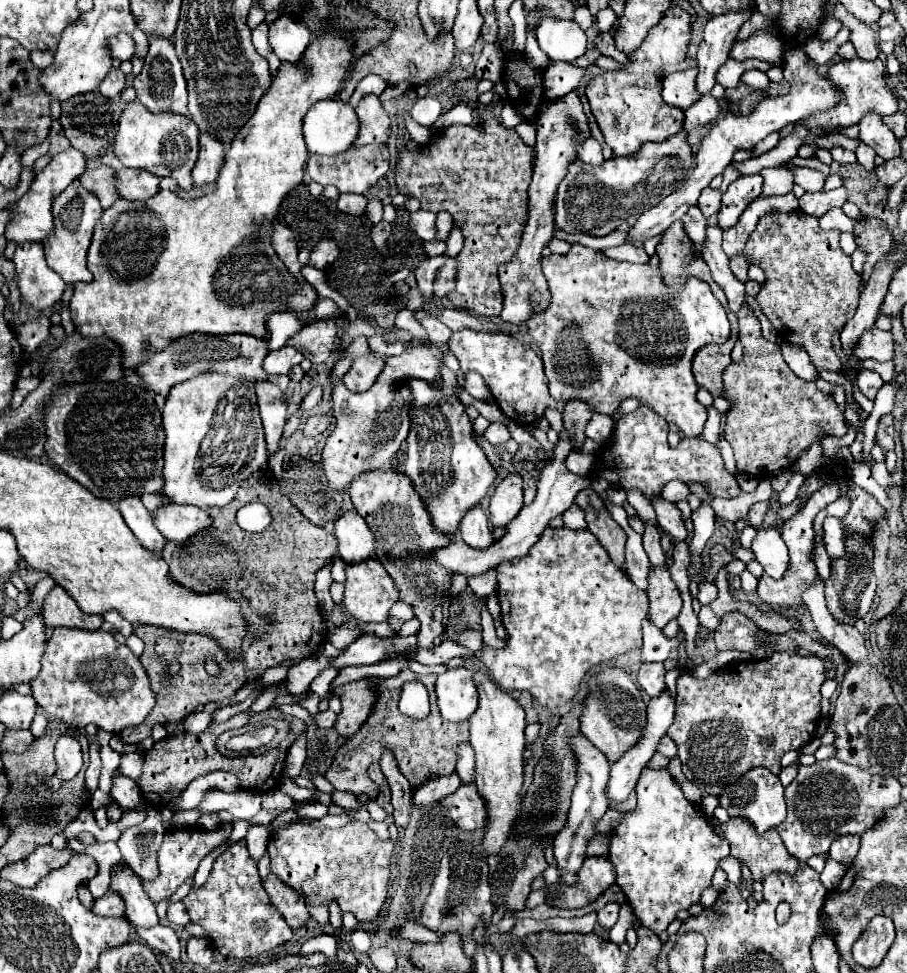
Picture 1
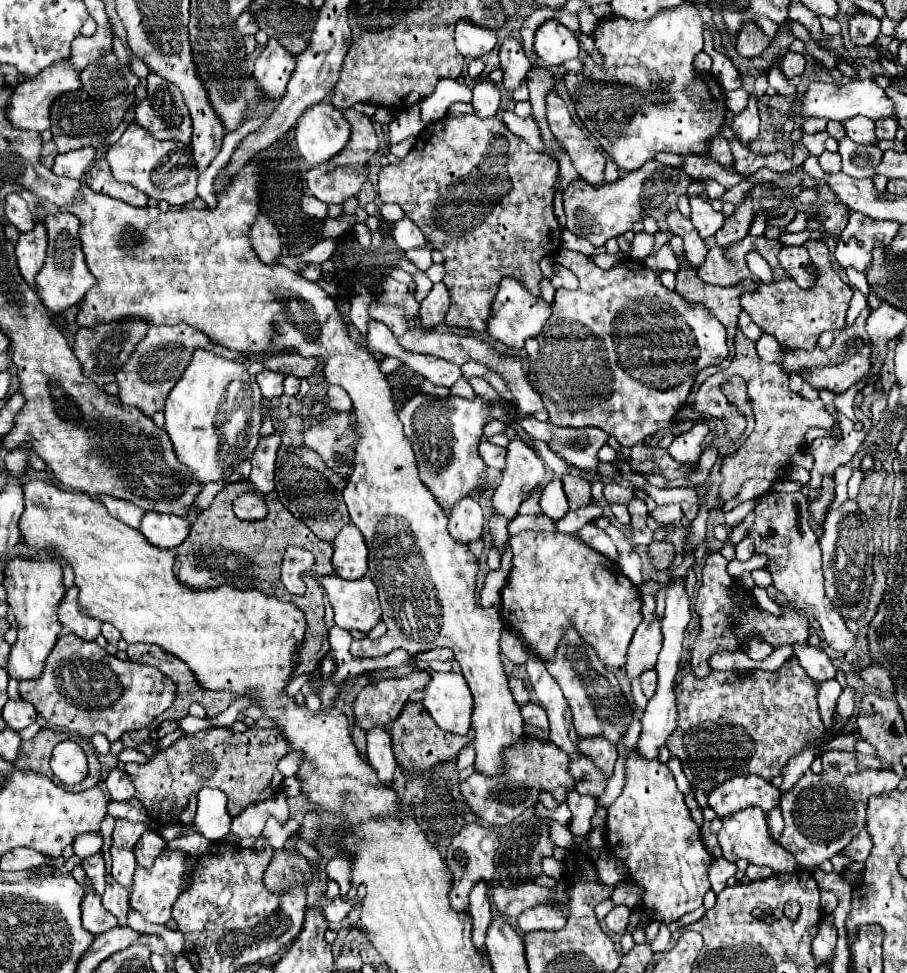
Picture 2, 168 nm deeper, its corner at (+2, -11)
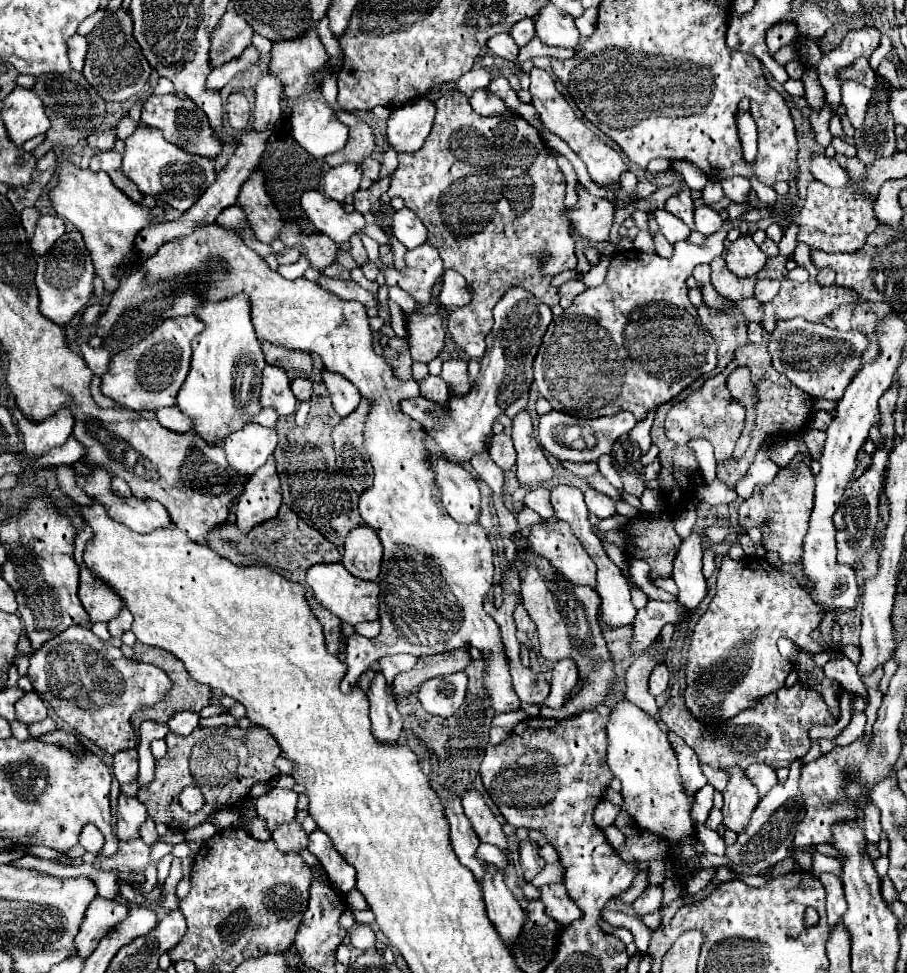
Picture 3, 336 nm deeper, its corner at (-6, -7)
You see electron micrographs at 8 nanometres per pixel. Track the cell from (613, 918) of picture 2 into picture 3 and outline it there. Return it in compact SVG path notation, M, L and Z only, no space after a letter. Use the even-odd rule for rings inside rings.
M647 886L647 890L633 902L633 908L637 912L637 916L645 916L649 912L657 912L661 908L663 902L663 890L659 890L659 886Z

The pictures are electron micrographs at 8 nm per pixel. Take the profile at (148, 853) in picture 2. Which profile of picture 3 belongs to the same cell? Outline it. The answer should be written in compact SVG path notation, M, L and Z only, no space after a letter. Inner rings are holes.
M147 818L147 820L143 822L139 836L141 836L141 840L143 840L147 846L153 846L153 844L157 842L157 836L159 836L159 834L157 834L157 830L155 830L153 818Z

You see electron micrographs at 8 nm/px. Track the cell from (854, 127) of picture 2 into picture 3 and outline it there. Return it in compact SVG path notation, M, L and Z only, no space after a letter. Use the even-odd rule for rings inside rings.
M853 80L841 84L841 104L847 108L847 118L855 128L859 128L865 120L869 98L871 98L871 88Z

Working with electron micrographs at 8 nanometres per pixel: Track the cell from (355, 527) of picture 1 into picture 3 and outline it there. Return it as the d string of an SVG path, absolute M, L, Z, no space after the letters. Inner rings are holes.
M357 526L345 540L343 566L361 580L375 580L383 562L383 546L369 526Z

